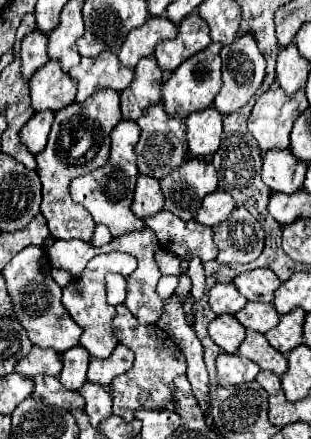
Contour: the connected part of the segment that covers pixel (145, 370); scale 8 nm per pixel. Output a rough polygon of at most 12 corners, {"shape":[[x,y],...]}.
{"shape":[[117,305],[113,333],[135,353],[111,385],[113,415],[165,409],[187,365],[157,325]]}

